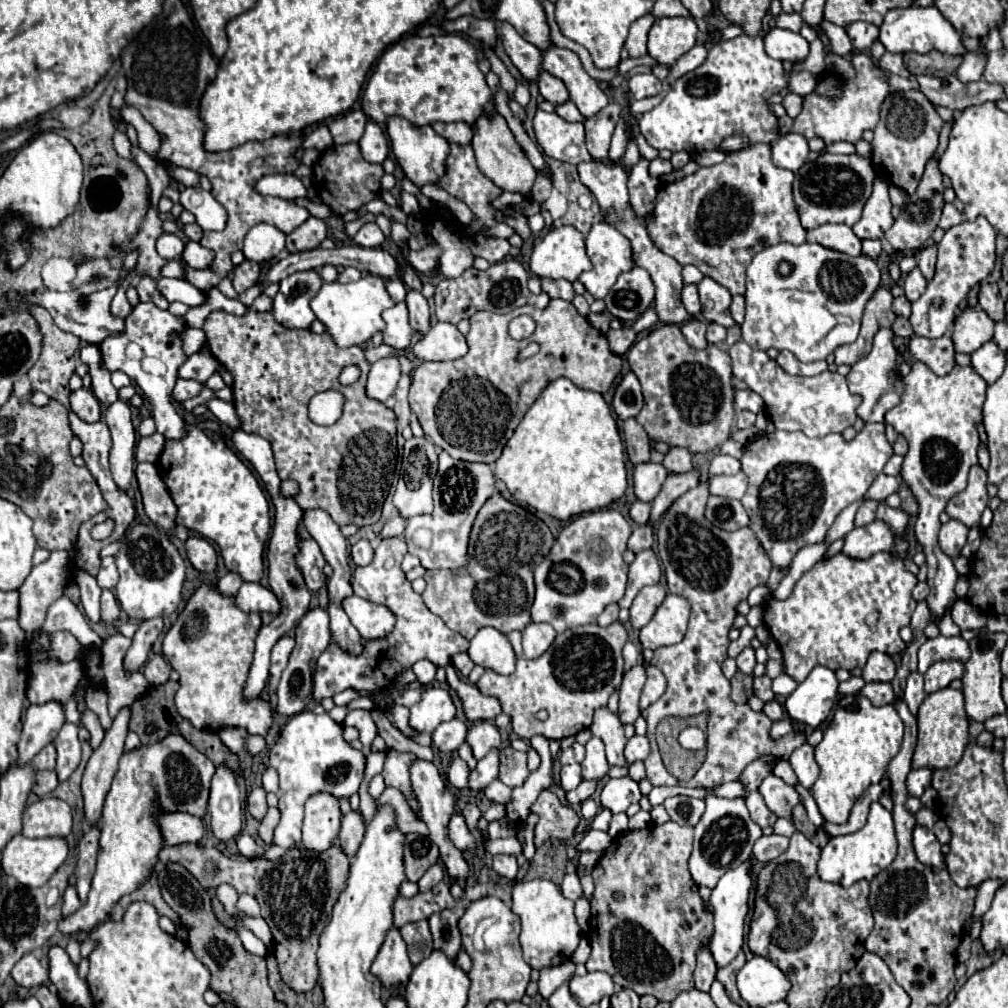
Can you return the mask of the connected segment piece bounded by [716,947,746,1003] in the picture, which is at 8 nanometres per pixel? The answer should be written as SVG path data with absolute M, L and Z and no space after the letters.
M742 947L742 951L738 951L738 955L726 967L720 967L718 969L718 977L716 977L720 983L724 983L730 999L736 1001L736 1003L744 1003L740 999L740 995L738 995L738 989L736 989L736 973L740 971L740 967L744 963L746 963L746 953L744 953L744 947Z

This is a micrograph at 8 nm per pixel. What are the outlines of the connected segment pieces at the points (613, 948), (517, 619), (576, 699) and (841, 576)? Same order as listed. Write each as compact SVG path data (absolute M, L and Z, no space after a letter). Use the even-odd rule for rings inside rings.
M668 821L664 825L648 825L646 829L640 831L626 831L624 835L620 835L618 839L612 841L612 845L604 851L604 857L596 863L596 867L592 869L592 879L594 879L594 895L592 895L592 919L590 919L590 945L592 945L592 955L586 961L586 969L588 971L606 971L612 975L614 983L620 987L628 987L634 989L638 995L654 995L658 1001L672 1001L678 993L694 989L694 967L696 967L696 951L702 939L712 937L714 933L714 917L712 913L706 909L704 901L698 895L698 885L694 883L694 879L690 879L690 871L688 871L688 857L692 851L692 835L694 835L694 827L688 825L678 825L674 821Z
M494 493L472 527L468 567L460 571L426 571L424 605L438 615L452 631L472 639L480 627L496 627L502 633L524 629L530 623L530 607L534 601L534 565L540 563L554 543L554 537L544 521L530 511L506 501Z
M612 623L608 627L600 627L600 625L582 625L570 631L564 631L560 635L556 635L554 643L550 645L550 649L538 657L538 659L524 659L520 657L516 663L516 671L512 675L498 675L496 671L486 669L484 675L480 677L480 681L476 683L476 687L486 693L486 695L494 695L500 699L504 713L508 713L512 717L512 729L518 737L522 739L530 739L532 735L544 735L548 739L564 739L570 735L580 733L584 727L588 729L592 725L592 717L594 711L598 707L606 707L608 697L616 691L616 687L622 681L624 675L624 659L622 659L622 647L626 643L626 629L622 627L622 623ZM544 709L548 713L546 721L536 721L534 715Z
M840 551L832 557L820 559L798 579L788 599L778 601L776 597L770 597L764 603L764 625L784 655L786 673L796 681L804 681L816 665L826 665L832 671L840 667L852 671L854 667L864 667L872 651L888 655L902 653L906 643L900 639L898 631L900 627L910 625L910 615L916 609L916 601L912 599L916 583L916 575L906 571L904 559L894 553L876 553L868 559L852 559Z

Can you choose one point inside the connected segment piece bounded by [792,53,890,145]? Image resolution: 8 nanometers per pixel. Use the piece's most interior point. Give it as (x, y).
(844, 119)

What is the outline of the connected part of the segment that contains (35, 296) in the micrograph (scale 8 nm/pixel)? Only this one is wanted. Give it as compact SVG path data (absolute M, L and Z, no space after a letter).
M116 281L108 287L92 291L92 293L80 293L76 289L68 291L68 293L58 293L58 291L46 289L46 291L40 291L40 293L30 293L26 297L28 297L30 303L38 303L38 305L46 307L48 313L54 317L56 325L62 331L68 331L68 333L80 337L86 343L102 343L102 339L106 339L110 335L120 335L122 327L124 327L124 319L112 315L112 311L110 311L110 301L116 295L118 285L120 283Z

